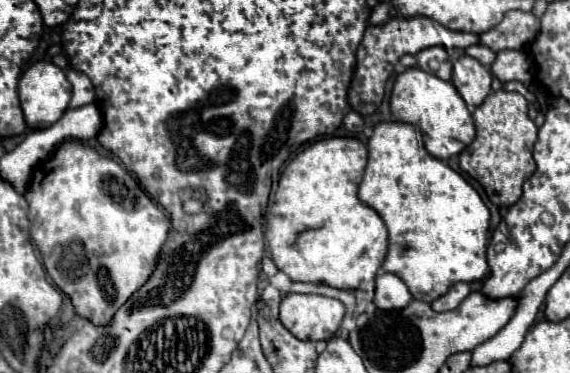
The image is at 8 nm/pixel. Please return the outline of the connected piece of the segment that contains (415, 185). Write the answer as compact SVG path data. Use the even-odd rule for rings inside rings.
M382 121L374 127L358 199L372 207L388 227L388 255L382 269L398 275L414 299L432 303L452 283L482 281L490 273L486 263L488 207L460 173L428 155L414 125Z

